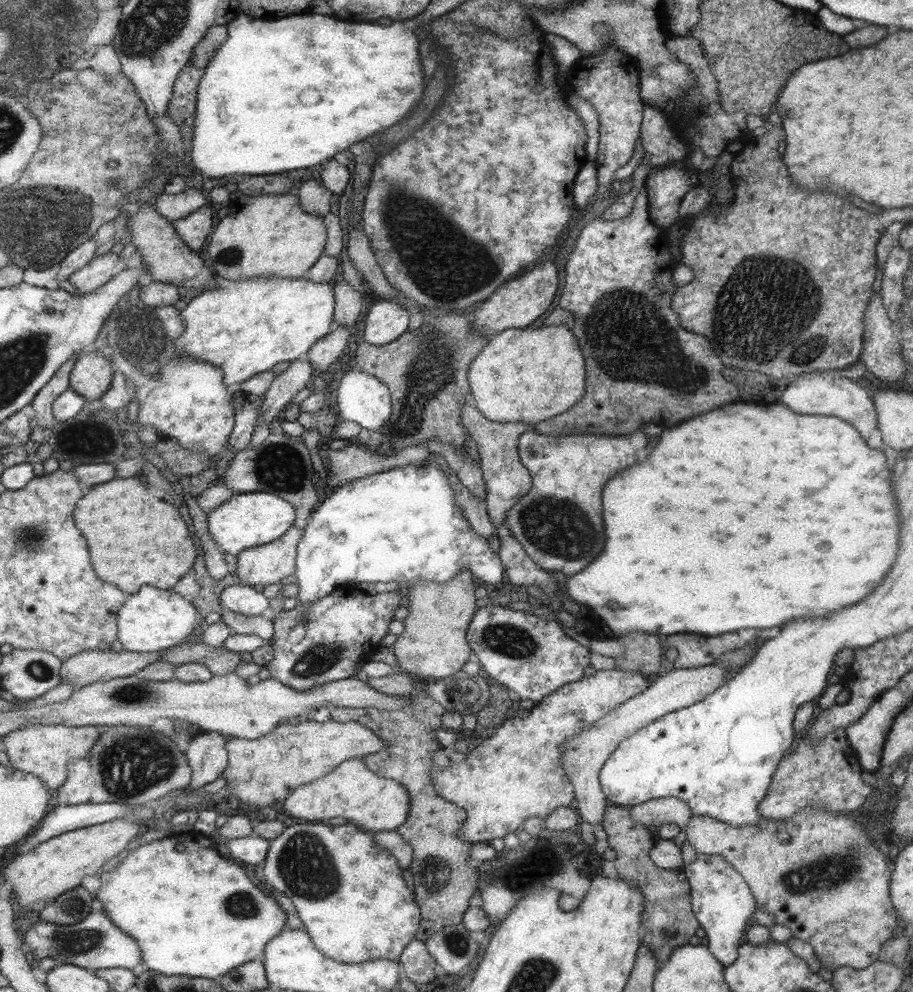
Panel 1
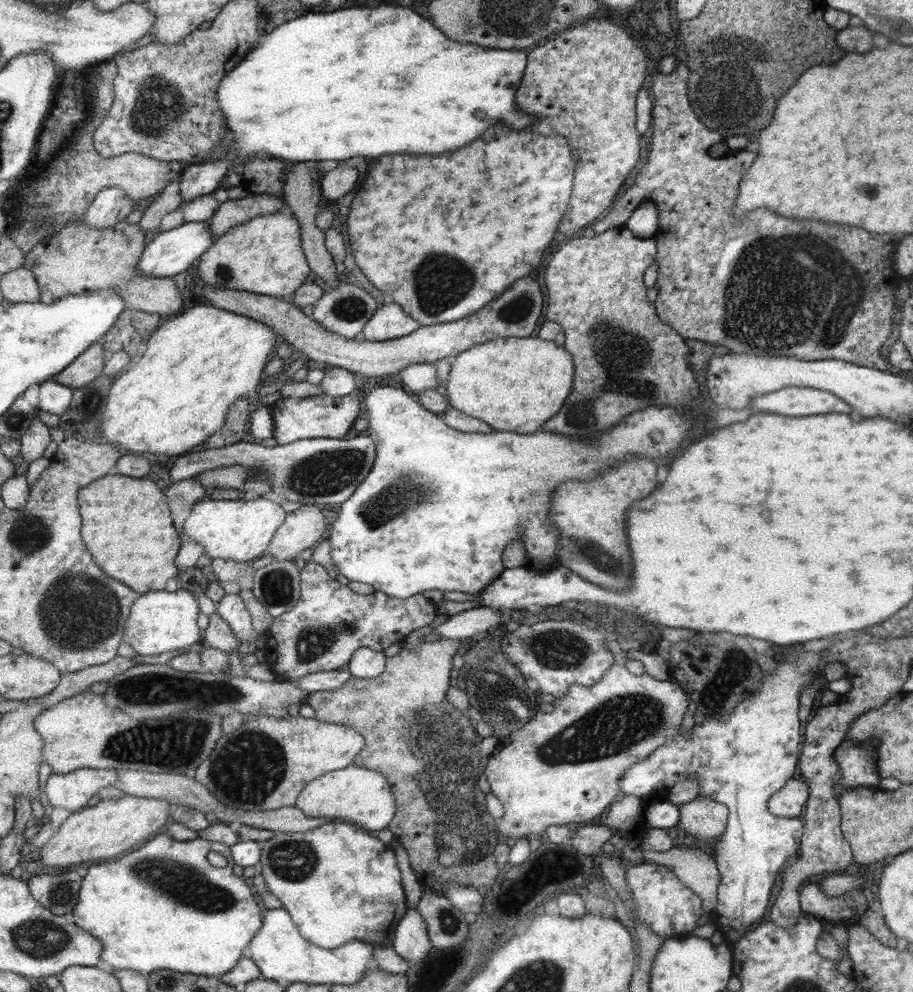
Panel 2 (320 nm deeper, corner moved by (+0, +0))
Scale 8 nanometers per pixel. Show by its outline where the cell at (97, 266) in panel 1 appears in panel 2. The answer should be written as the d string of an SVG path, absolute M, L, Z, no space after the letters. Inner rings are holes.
M79 219L68 222L64 226L61 234L55 234L49 240L43 240L35 248L26 254L24 267L34 272L37 282L42 290L48 290L55 297L55 301L61 300L70 294L89 295L97 294L105 290L114 290L124 297L127 308L139 310L139 312L149 312L149 314L173 314L181 308L181 296L171 282L171 277L146 277L140 273L137 263L140 262L141 255L145 249L144 230L137 224L129 224L127 220L122 220L115 226L109 228L93 228L89 223Z

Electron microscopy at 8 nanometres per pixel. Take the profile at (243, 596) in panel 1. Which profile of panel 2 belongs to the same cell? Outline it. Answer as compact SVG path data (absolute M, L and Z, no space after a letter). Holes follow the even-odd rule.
M226 594L216 604L218 616L227 622L237 643L255 643L257 650L262 651L266 642L266 634L256 632L251 626L251 616L245 609L241 598L235 594Z

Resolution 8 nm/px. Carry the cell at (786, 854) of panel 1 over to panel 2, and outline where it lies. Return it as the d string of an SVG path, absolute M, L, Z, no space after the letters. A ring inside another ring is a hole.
M701 795L679 806L678 813L679 826L693 838L719 837L727 826L728 808Z

